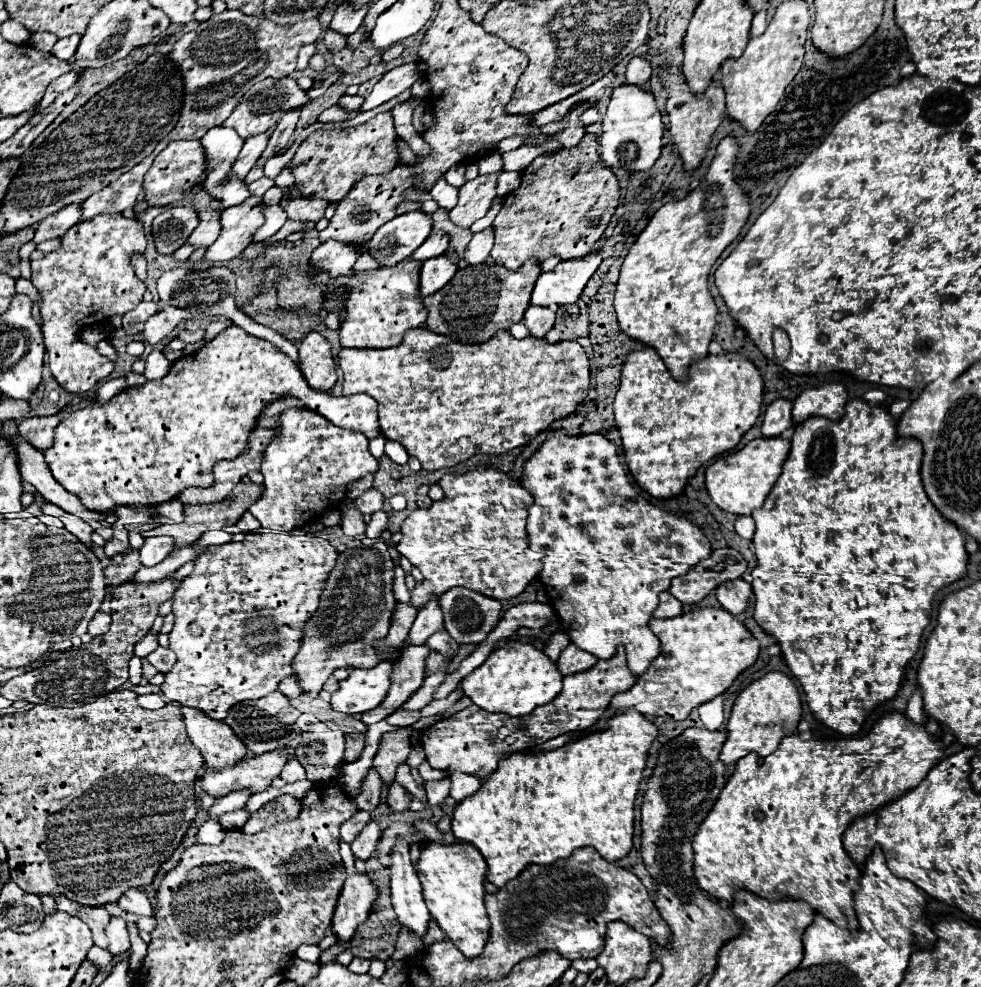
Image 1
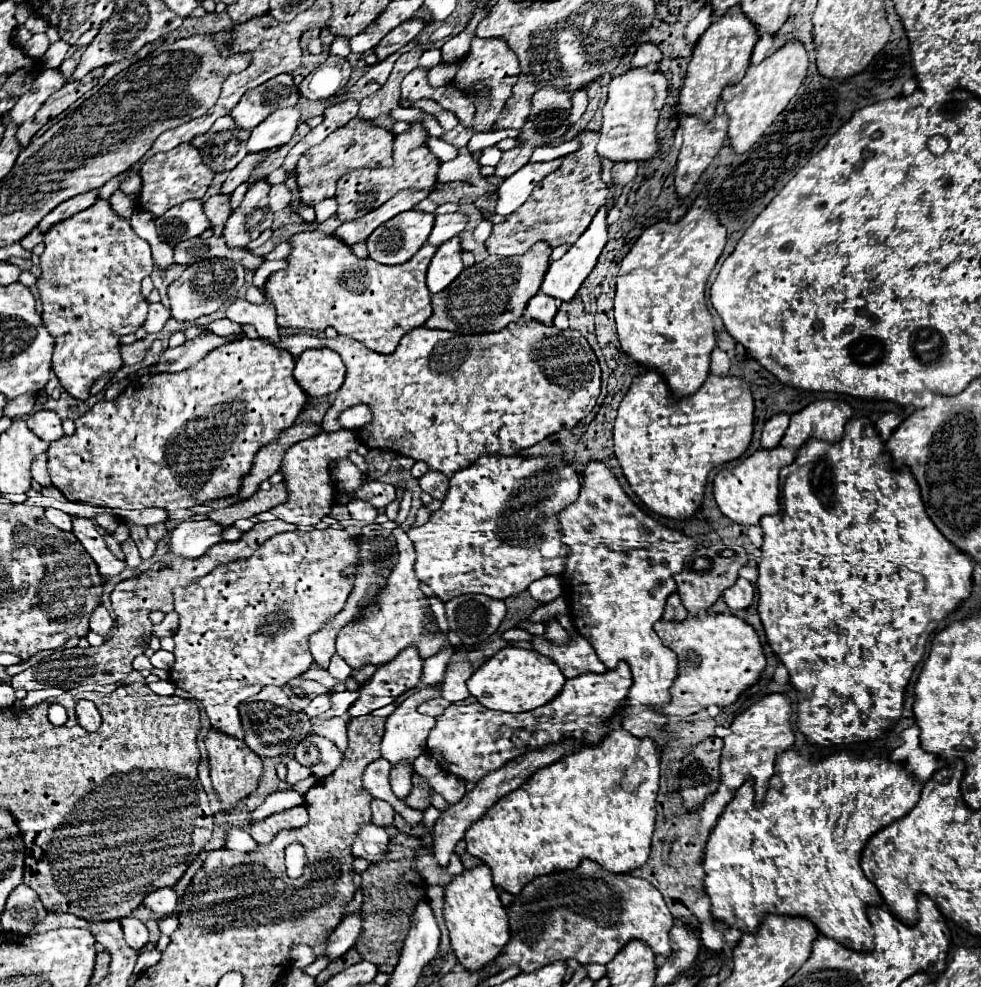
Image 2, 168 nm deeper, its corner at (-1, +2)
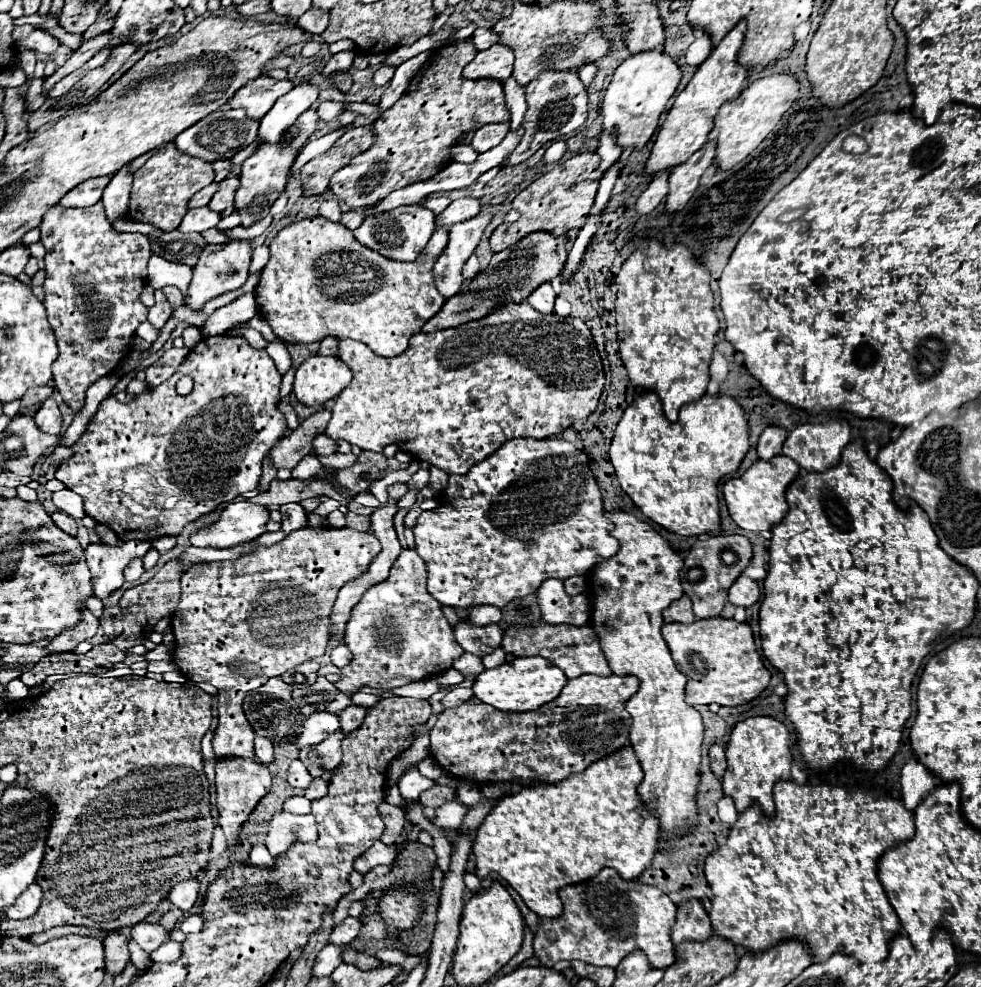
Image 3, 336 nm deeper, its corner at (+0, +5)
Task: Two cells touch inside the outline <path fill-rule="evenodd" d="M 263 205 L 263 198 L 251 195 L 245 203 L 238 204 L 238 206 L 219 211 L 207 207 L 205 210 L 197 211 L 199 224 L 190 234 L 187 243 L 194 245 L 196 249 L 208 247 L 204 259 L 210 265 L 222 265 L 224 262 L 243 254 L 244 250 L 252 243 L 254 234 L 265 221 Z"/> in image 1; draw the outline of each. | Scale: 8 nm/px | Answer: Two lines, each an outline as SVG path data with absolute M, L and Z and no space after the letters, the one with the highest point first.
M249 196L245 203L221 209L221 232L208 247L204 259L210 265L222 265L243 254L254 234L264 224L263 198Z
M205 210L197 211L199 217L198 227L192 231L187 243L198 248L209 247L214 244L221 232L221 211Z

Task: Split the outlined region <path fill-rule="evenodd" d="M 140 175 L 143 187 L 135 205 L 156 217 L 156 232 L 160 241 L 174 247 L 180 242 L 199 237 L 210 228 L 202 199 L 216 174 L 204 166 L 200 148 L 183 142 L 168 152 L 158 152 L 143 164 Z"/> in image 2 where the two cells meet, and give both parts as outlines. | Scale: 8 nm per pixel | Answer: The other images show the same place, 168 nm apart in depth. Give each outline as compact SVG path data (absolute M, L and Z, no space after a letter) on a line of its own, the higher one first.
M183 142L168 152L158 152L143 164L140 170L143 187L141 188L138 202L135 204L138 209L146 210L155 217L163 216L173 206L182 204L192 199L203 199L207 188L210 187L213 177L211 169L204 166L200 148L194 144Z
M192 199L167 210L155 219L156 232L160 241L168 247L199 237L210 228L202 199Z

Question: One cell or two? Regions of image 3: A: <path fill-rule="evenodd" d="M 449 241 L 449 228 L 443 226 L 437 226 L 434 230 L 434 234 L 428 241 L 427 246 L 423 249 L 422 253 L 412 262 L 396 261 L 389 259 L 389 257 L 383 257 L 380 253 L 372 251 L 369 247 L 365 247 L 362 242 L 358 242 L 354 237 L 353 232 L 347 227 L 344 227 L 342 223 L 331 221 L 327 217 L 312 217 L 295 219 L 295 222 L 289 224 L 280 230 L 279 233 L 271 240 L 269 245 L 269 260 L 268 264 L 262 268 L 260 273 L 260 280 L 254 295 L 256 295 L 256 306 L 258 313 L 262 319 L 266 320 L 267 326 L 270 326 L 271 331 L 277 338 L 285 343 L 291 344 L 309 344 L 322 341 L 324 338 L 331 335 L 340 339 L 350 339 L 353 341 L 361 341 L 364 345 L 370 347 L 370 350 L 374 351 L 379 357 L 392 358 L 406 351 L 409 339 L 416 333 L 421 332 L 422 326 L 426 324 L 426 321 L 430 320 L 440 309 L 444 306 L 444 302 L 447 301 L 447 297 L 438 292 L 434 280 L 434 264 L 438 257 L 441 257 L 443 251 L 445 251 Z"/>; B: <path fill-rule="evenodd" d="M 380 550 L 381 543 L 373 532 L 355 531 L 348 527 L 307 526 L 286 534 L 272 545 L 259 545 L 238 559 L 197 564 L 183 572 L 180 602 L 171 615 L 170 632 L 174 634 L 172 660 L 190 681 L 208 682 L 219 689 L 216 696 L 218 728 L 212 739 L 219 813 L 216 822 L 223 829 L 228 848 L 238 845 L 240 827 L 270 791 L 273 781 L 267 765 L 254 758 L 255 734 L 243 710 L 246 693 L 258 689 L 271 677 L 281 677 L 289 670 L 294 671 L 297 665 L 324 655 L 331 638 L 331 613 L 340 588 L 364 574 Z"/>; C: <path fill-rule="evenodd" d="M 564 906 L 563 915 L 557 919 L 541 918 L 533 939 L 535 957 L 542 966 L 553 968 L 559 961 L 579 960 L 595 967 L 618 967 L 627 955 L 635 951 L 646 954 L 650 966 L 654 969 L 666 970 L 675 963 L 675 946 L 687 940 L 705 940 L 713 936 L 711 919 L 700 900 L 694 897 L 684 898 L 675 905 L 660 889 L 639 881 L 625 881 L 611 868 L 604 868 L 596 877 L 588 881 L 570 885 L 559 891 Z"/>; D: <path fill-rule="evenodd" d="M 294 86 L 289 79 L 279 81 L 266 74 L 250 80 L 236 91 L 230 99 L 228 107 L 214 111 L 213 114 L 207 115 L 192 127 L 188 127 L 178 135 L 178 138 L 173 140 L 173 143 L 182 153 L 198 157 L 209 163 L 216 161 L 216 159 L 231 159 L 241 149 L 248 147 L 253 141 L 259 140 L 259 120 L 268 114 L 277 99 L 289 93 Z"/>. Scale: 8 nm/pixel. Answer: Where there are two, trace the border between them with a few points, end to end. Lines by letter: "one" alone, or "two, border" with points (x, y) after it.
A: one
B: two, border (215, 760), (227, 760), (230, 757), (243, 757), (254, 760)
C: two, border (677, 906), (670, 932), (671, 941), (674, 946)
D: two, border (228, 107), (241, 107), (249, 118), (258, 120)

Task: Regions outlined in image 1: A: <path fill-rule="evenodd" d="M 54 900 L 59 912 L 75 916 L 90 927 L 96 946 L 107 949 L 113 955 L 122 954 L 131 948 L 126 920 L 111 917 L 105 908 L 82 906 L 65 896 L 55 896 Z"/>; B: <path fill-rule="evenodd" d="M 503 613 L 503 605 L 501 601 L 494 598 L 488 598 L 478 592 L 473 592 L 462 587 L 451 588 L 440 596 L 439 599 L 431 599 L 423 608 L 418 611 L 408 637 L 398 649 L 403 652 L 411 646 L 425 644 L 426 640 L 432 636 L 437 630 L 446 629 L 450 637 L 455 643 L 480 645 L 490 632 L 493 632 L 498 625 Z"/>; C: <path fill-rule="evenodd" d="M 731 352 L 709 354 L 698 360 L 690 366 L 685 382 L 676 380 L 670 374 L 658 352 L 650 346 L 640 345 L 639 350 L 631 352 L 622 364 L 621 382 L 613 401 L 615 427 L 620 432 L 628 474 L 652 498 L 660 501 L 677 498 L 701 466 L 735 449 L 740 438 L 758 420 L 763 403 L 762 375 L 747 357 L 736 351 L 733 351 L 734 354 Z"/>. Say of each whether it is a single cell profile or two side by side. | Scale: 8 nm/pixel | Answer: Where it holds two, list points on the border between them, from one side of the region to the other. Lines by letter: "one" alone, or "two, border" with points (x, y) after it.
A: two, border (111, 917), (104, 929), (108, 940), (107, 949)
B: two, border (438, 599), (441, 614), (444, 628)
C: one

